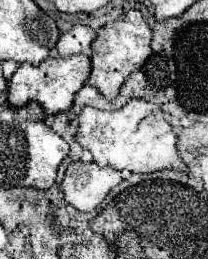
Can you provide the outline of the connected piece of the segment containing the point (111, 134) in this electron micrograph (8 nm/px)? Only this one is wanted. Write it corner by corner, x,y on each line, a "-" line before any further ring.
129,99
117,111
97,111
93,107
85,107
79,115
77,141
83,149
91,151
93,161
101,167
107,165
111,169
127,169
131,173
155,173
161,169
187,171
187,165
177,155
177,135
165,121
161,109
145,99

